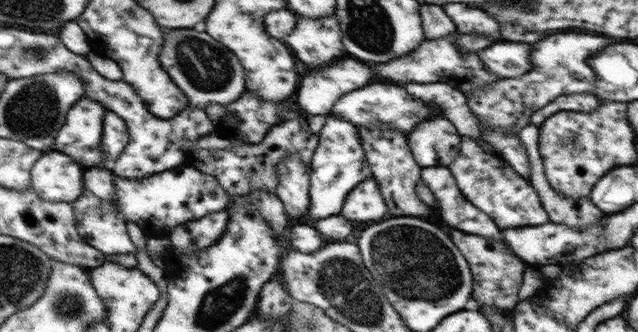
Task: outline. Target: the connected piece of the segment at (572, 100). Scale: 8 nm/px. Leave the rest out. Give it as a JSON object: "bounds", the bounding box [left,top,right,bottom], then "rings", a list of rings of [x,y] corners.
{"bounds":[530,94,600,126],"rings":[[[573,94],[556,97],[554,101],[548,103],[532,113],[530,124],[540,126],[548,117],[562,111],[575,111],[582,113],[590,112],[600,106],[600,99],[594,94]]]}

